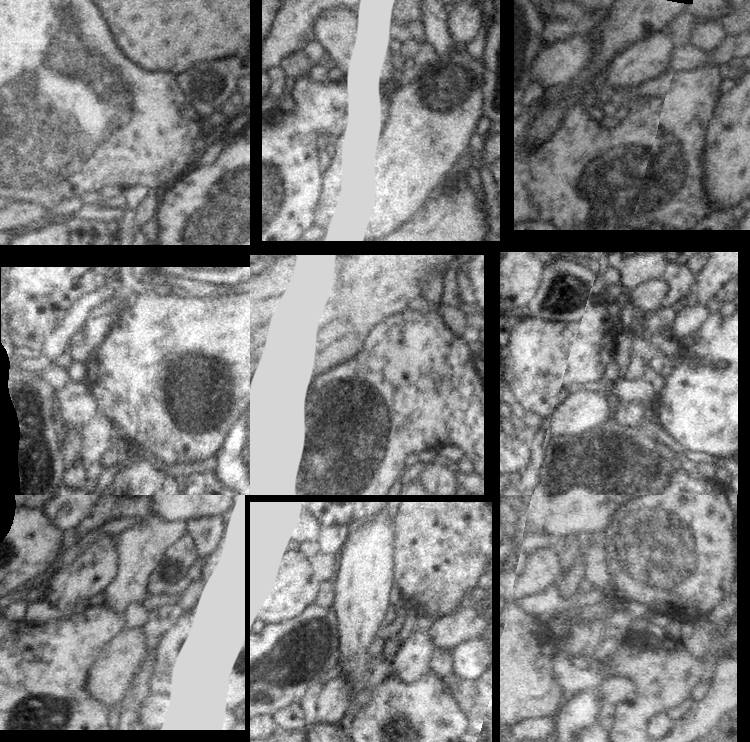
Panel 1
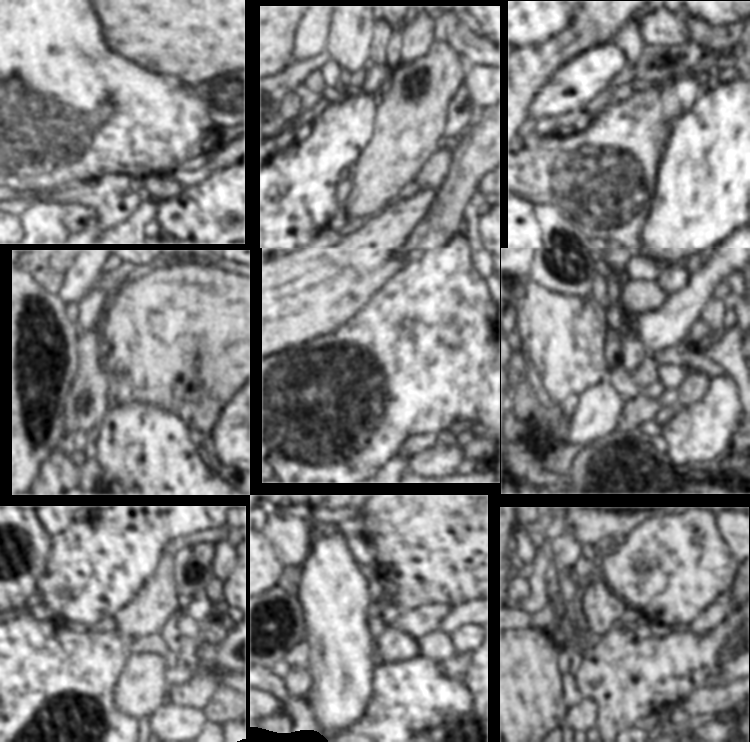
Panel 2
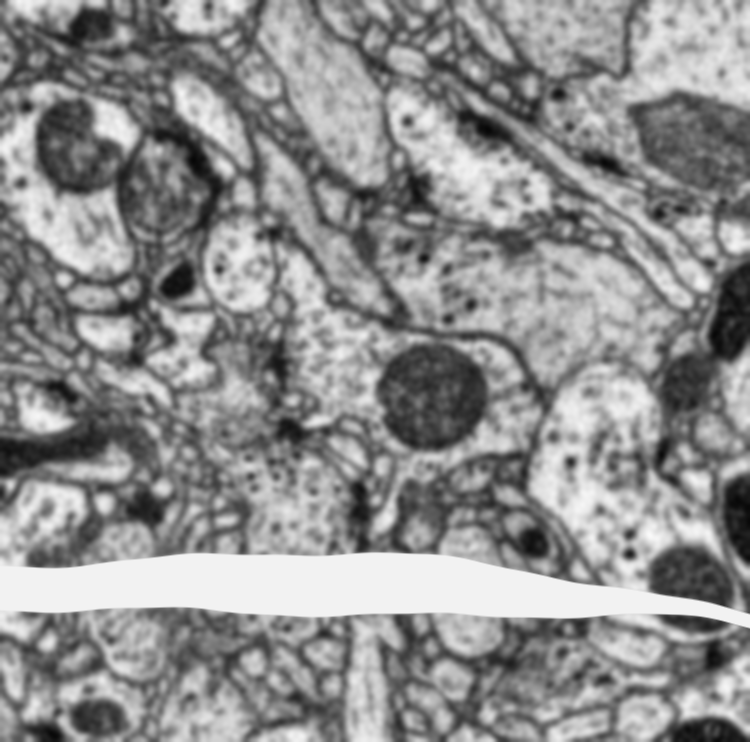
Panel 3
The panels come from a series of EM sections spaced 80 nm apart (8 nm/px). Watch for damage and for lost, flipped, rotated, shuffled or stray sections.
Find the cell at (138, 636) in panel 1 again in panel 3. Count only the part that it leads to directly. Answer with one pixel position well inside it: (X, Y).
(644, 717)

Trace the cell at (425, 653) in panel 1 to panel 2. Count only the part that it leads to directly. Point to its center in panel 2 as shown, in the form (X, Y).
(395, 645)

